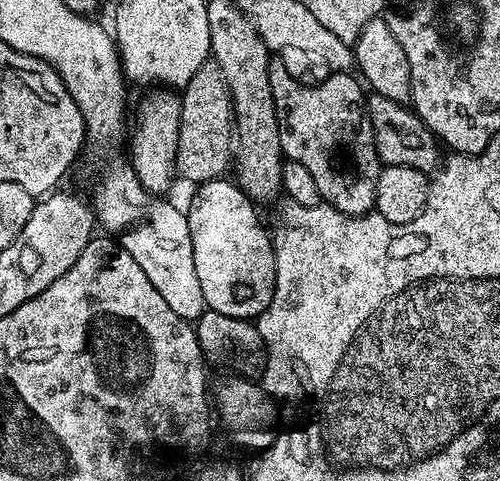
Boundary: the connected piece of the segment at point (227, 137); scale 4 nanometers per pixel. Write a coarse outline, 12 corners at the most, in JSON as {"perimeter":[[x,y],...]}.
{"perimeter":[[219,62],[181,97],[178,169],[200,186],[235,160],[233,99]]}

